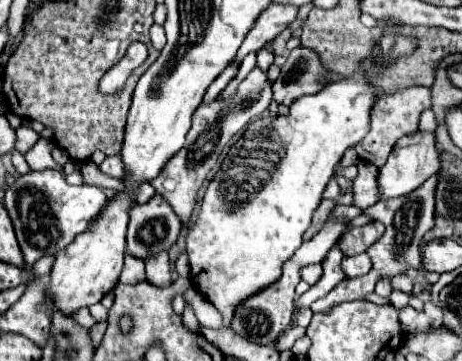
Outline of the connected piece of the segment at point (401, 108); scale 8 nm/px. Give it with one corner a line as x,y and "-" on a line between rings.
412,87
412,89
402,89
398,93
380,93
374,109
372,109
372,121
370,121
370,133
364,137
362,145
356,145
356,153
362,161
368,161
372,165
382,167
384,161
388,159
394,143
400,137
412,135
418,129
418,117
424,109
430,107
430,89
426,87

